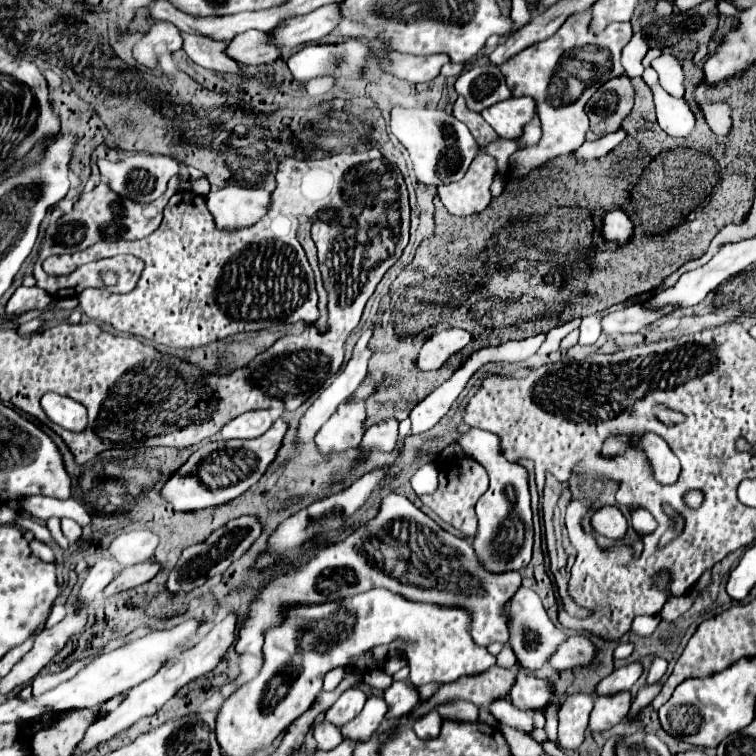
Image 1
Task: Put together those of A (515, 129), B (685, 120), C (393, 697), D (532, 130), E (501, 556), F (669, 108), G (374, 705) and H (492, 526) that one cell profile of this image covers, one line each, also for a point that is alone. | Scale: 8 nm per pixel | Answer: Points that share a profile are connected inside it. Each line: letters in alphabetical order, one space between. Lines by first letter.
A
B F
C
D
E H
G

